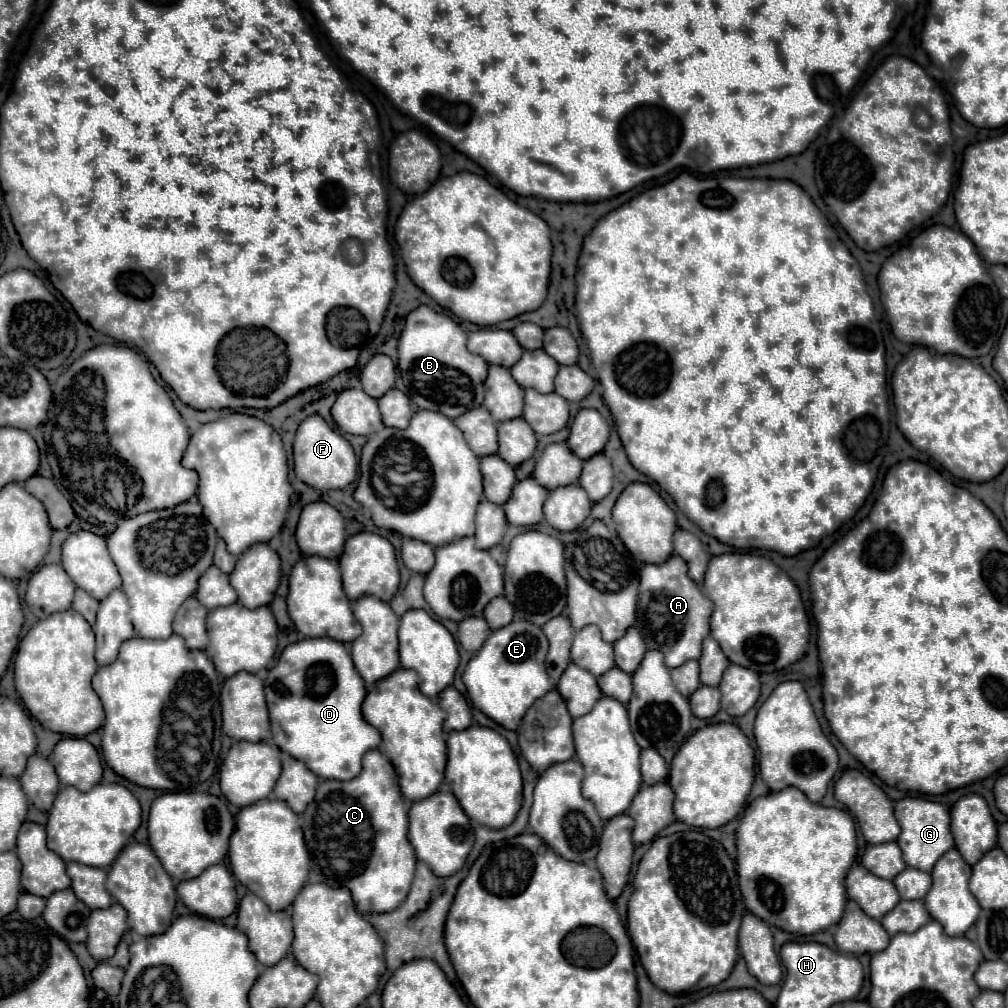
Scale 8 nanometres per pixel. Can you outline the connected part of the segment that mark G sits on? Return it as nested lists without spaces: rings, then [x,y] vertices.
[[[906,797],[896,801],[894,815],[902,829],[896,843],[902,849],[906,865],[916,867],[920,871],[932,871],[936,859],[940,859],[944,851],[954,847],[954,839],[950,833],[950,813],[944,805],[928,801],[928,799],[920,799],[920,797]]]

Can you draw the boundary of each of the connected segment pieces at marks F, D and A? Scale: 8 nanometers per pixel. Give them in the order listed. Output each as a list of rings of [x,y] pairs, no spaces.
[[[310,415],[300,423],[296,431],[294,471],[296,477],[306,485],[320,491],[328,491],[328,489],[342,489],[348,483],[352,483],[356,479],[358,463],[350,443],[338,431],[334,431],[320,415]]]
[[[302,639],[288,645],[282,651],[276,665],[268,671],[268,677],[264,681],[264,691],[266,691],[268,711],[270,711],[274,743],[284,753],[304,761],[306,767],[320,779],[340,779],[340,781],[354,779],[362,771],[360,765],[362,755],[380,745],[380,733],[370,723],[364,723],[364,715],[360,711],[366,695],[364,681],[356,673],[352,657],[346,651],[344,643],[340,641]]]
[[[672,555],[662,565],[648,563],[640,571],[636,627],[648,649],[664,653],[664,661],[670,669],[700,657],[700,645],[702,639],[710,635],[710,615],[714,611],[712,601],[702,595],[700,587],[686,575],[686,571],[688,567],[678,555]]]

